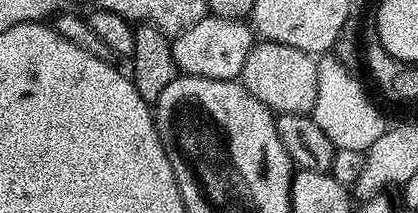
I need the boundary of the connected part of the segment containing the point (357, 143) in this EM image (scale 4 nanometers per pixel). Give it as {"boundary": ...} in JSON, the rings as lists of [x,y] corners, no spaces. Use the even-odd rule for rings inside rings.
{"boundary":[[[324,54],[318,60],[318,98],[310,113],[312,120],[330,138],[336,148],[367,152],[378,138],[382,138],[386,127],[384,116],[372,105],[368,92],[355,80],[353,69],[347,68],[332,54]]]}

